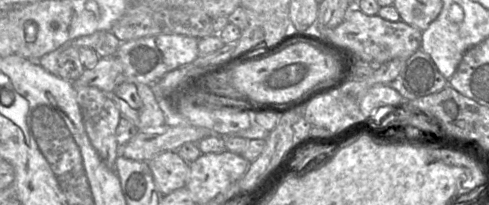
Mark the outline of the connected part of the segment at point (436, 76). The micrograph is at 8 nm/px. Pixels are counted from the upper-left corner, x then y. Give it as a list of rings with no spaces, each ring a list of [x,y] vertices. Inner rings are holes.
[[[417,50],[406,60],[399,78],[416,97],[434,94],[449,85],[432,58],[422,50]]]

